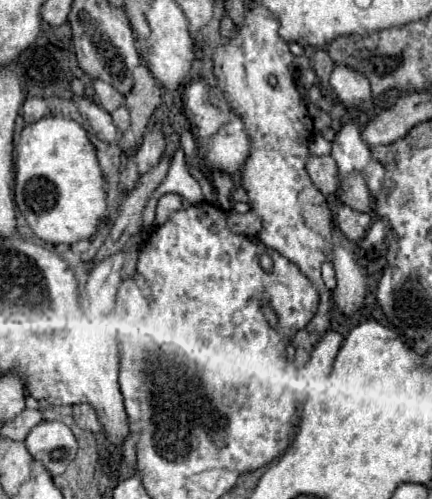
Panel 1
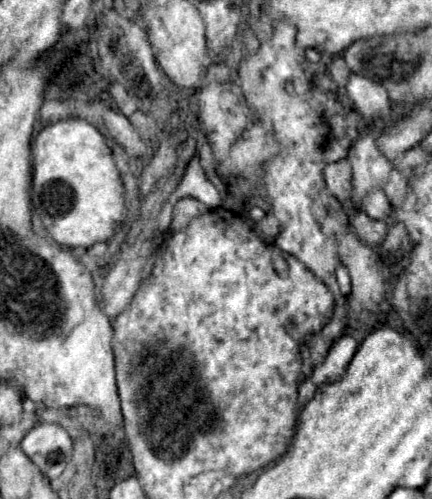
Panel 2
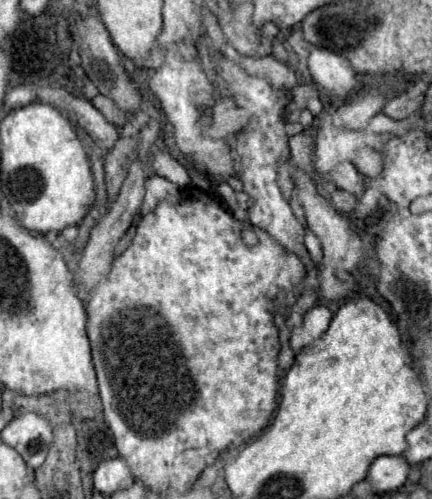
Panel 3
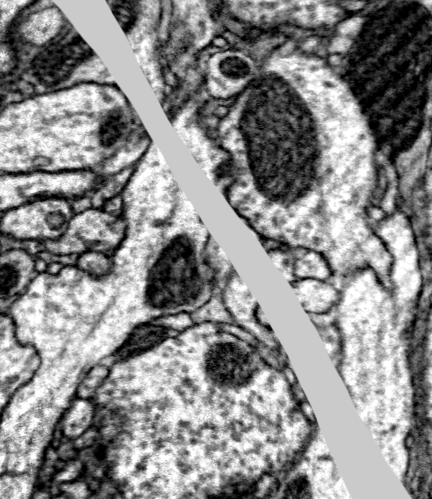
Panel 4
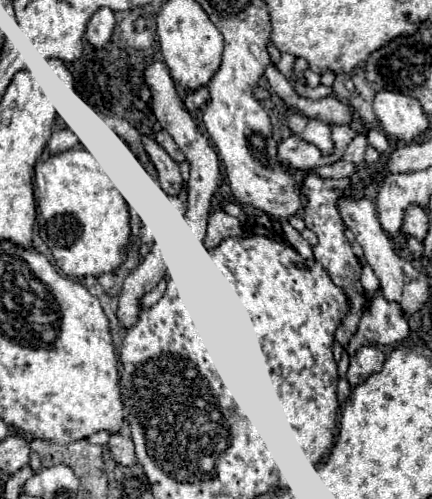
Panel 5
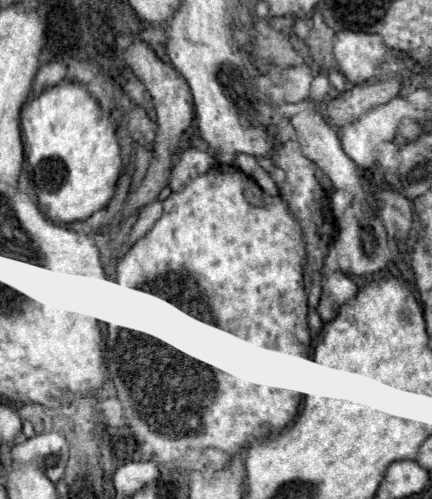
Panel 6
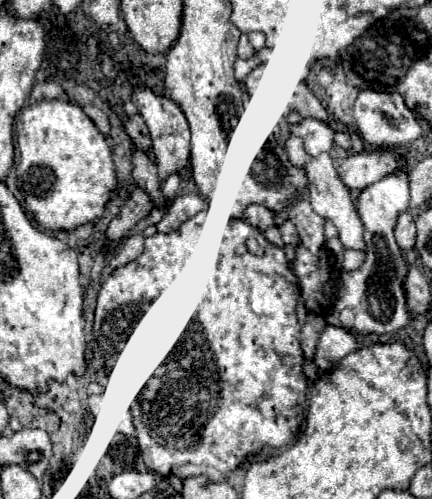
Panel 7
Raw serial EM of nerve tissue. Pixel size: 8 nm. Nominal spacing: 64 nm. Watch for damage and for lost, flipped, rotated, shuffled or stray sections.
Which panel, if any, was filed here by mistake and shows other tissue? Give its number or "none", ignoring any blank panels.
4

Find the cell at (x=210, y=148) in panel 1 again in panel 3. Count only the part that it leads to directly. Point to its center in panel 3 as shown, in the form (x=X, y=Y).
(x=229, y=119)

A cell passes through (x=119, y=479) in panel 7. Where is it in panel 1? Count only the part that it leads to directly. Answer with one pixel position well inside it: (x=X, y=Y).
(x=131, y=496)

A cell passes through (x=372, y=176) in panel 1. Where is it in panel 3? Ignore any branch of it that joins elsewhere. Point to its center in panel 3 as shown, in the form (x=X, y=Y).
(x=369, y=163)

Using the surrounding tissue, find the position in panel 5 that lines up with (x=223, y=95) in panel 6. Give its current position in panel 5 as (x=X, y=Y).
(x=253, y=159)

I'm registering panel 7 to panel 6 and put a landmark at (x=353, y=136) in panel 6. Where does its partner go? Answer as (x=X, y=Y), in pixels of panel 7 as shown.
(x=366, y=199)

